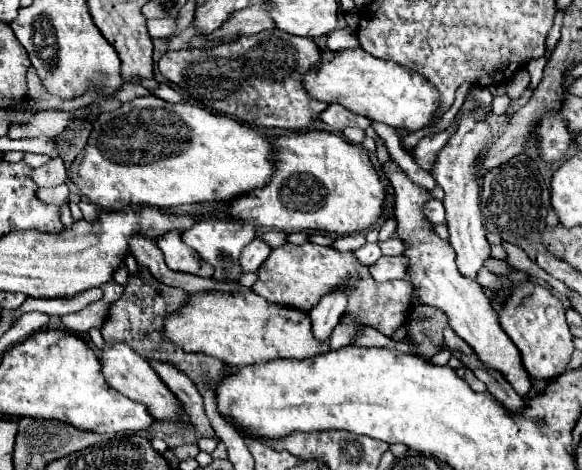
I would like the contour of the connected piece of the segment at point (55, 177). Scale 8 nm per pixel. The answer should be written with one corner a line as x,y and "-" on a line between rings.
52,158
46,166
40,166
34,170
32,174
32,180
38,184
38,186
60,186
68,180
66,176
66,168
64,168
64,162
60,158

